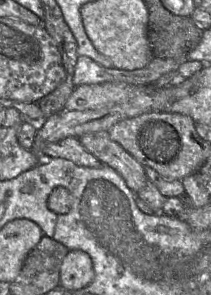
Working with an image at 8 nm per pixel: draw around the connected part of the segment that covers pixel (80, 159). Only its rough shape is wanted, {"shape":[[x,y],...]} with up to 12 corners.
{"shape":[[74,137],[46,144],[40,155],[82,167],[102,163]]}

